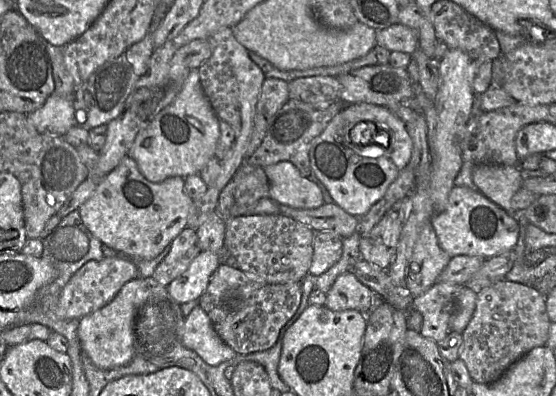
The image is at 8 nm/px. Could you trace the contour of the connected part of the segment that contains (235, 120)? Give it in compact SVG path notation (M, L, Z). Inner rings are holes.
M230 27L215 32L208 38L208 42L212 55L198 68L201 87L219 120L225 121L233 128L234 142L224 159L220 161L220 172L215 182L208 187L201 198L193 200L187 227L195 231L211 217L212 213L216 212L220 193L245 162L256 103L266 79L262 70L250 59L249 51L236 40Z

